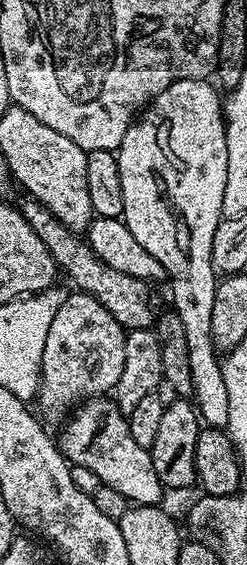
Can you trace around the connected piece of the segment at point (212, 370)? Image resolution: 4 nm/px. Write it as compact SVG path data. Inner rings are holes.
M195 77L170 83L133 121L122 135L122 143L116 153L118 171L122 175L123 223L162 263L167 284L172 284L171 308L182 319L186 331L186 348L190 355L191 400L203 424L210 429L224 429L230 419L230 395L226 391L226 379L218 350L210 335L210 318L214 315L214 291L218 274L212 266L214 231L218 231L222 211L222 195L226 192L226 131L224 107L217 86L211 80Z

